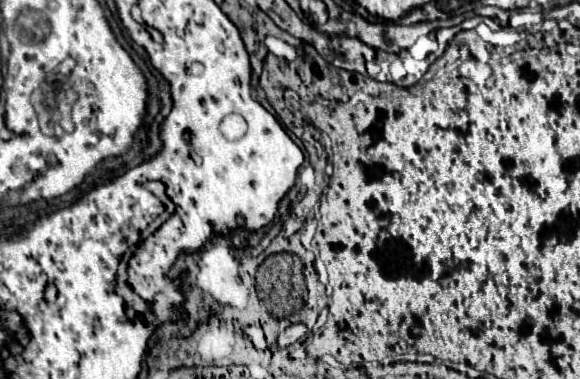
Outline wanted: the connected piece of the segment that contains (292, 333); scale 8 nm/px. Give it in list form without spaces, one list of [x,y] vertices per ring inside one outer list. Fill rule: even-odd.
[[[291,324],[291,326],[287,326],[281,332],[281,336],[279,336],[279,346],[289,346],[289,344],[297,342],[305,332],[307,332],[307,328],[303,324]]]

